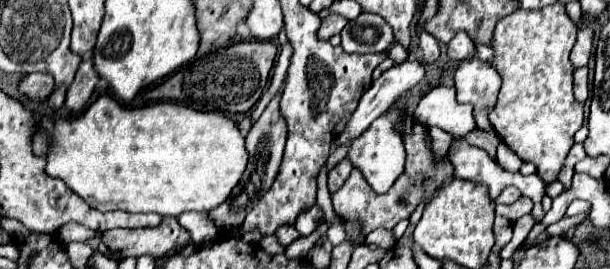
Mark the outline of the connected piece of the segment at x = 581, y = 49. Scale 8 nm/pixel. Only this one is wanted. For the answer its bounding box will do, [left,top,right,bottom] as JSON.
[571,30,591,68]

